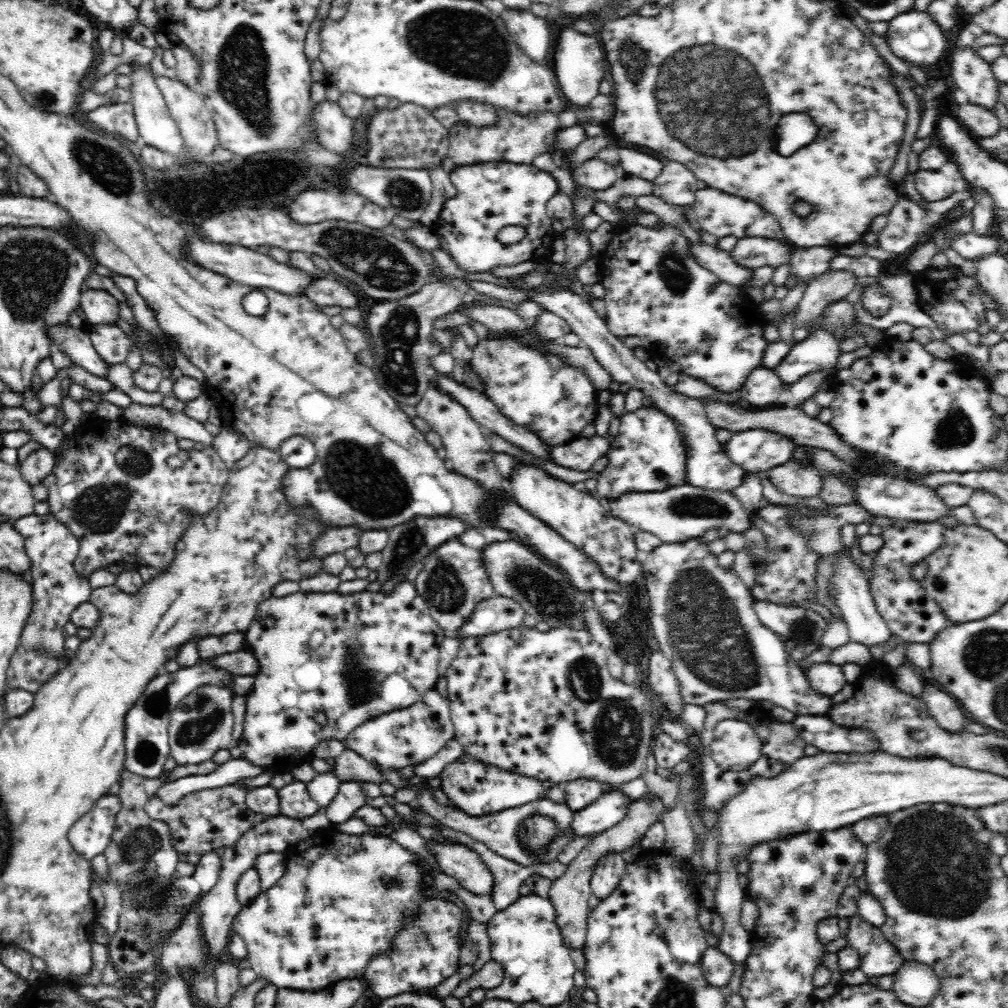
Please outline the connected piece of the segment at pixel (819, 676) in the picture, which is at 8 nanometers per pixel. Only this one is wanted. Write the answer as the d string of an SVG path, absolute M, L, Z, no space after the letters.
M830 662L812 664L807 669L806 677L814 691L829 697L840 692L847 682L843 667Z

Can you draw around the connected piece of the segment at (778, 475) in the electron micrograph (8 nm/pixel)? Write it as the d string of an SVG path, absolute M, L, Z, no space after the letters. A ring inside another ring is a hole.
M792 459L771 468L766 475L780 492L792 496L818 497L823 487L821 471Z

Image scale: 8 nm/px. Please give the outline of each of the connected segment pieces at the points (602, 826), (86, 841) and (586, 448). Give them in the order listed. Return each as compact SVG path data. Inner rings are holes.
M619 790L603 793L592 805L573 814L571 832L574 838L600 834L619 824L627 815L634 802Z
M106 794L70 828L69 843L80 856L91 861L94 856L105 852L121 806L118 796Z
M594 434L590 438L579 436L574 441L550 447L547 454L551 462L572 468L578 472L590 471L592 465L609 451L610 442L606 437Z

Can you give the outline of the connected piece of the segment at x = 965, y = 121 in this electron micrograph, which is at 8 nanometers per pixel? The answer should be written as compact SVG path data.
M970 102L959 104L954 117L976 139L992 137L1001 129L1000 119L994 112Z

